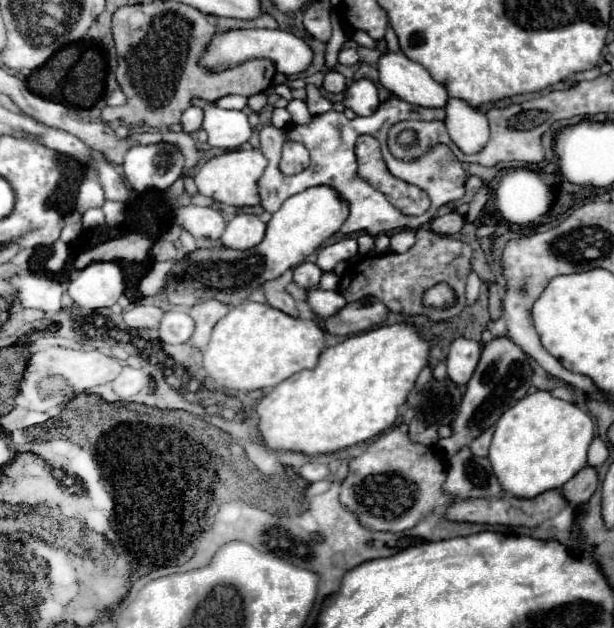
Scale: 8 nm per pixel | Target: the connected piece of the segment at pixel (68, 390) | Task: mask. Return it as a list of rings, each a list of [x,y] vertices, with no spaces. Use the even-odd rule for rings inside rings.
[[[57,337],[42,338],[38,353],[30,357],[28,369],[24,371],[24,377],[20,381],[20,395],[16,397],[18,407],[26,407],[30,411],[40,411],[54,417],[66,407],[70,399],[84,393],[86,387],[94,387],[98,379],[100,379],[100,385],[114,379],[116,371],[114,371],[112,359],[104,357],[98,351],[64,349],[60,347],[58,340]]]

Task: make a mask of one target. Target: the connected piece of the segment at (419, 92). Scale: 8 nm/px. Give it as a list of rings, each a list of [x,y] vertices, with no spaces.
[[[386,53],[378,63],[380,83],[396,97],[430,109],[446,109],[450,95],[446,87],[434,81],[428,71],[410,61],[404,53]]]

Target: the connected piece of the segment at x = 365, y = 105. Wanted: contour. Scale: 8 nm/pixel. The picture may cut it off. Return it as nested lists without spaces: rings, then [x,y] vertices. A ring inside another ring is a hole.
[[[368,79],[354,81],[346,91],[344,91],[344,107],[352,109],[356,115],[372,115],[380,107],[378,91],[376,85]]]

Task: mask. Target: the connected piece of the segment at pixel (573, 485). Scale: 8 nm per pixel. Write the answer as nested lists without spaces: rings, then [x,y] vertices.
[[[594,467],[582,469],[582,473],[574,475],[560,491],[564,493],[566,501],[572,505],[584,505],[594,495],[598,487],[598,473]]]

